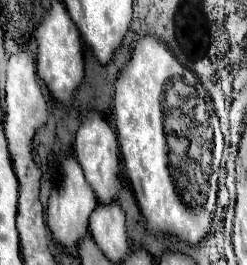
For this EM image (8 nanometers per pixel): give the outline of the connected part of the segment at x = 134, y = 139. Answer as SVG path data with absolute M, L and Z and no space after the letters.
M144 35L136 43L132 59L120 71L118 81L114 85L114 119L116 119L116 131L118 131L118 141L120 141L126 173L134 189L138 207L150 231L174 235L180 241L198 245L210 227L214 209L204 207L206 213L202 213L200 207L184 211L184 203L176 195L174 181L168 171L168 149L166 149L166 137L164 137L162 101L164 101L166 85L178 79L192 85L202 97L202 87L198 85L198 79L194 77L194 73L182 67L180 61L168 51L164 43L160 43L156 37Z

